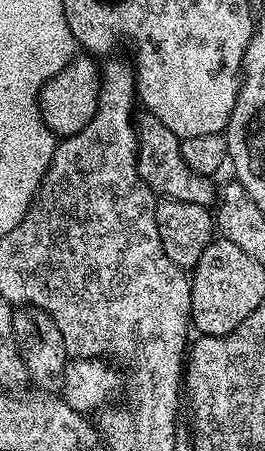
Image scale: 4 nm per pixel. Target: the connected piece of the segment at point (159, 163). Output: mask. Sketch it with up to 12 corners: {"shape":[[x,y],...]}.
{"shape":[[137,114],[138,173],[162,199],[213,206],[216,185],[184,163],[181,140]]}

